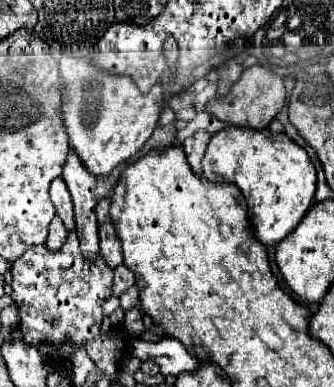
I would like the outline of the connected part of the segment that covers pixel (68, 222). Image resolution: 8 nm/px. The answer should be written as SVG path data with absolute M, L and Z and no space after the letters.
M57 178L51 182L51 200L53 200L57 216L63 220L63 226L71 232L75 228L73 206L71 206L71 196L69 196L69 190L67 190L63 178Z

